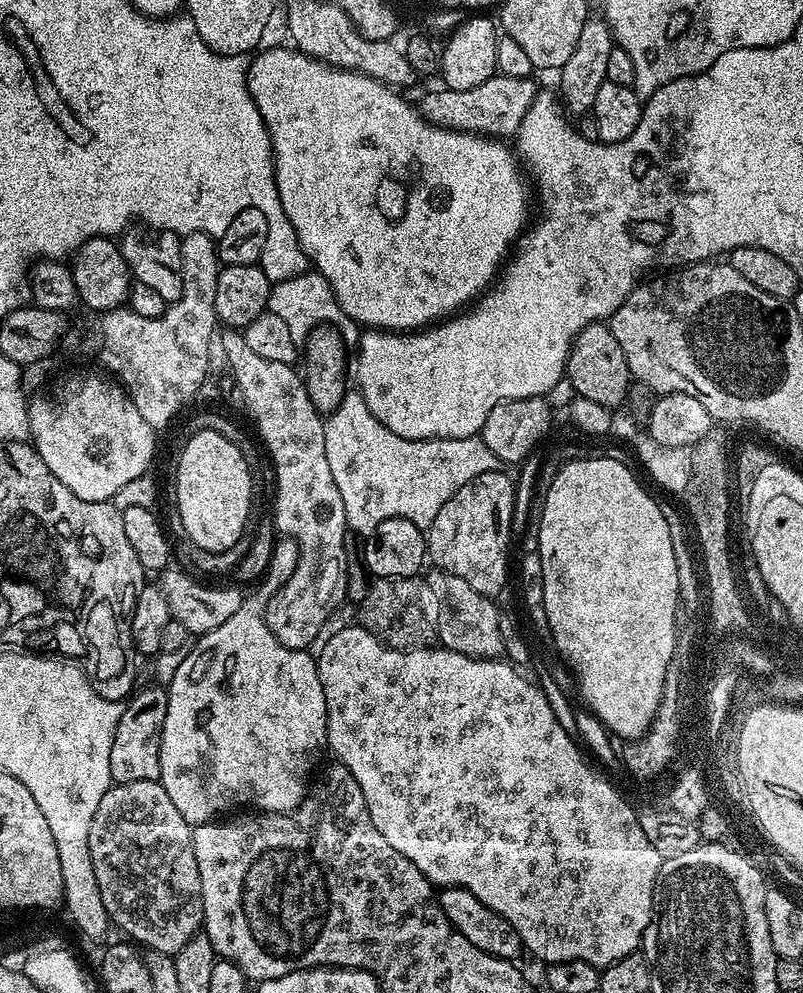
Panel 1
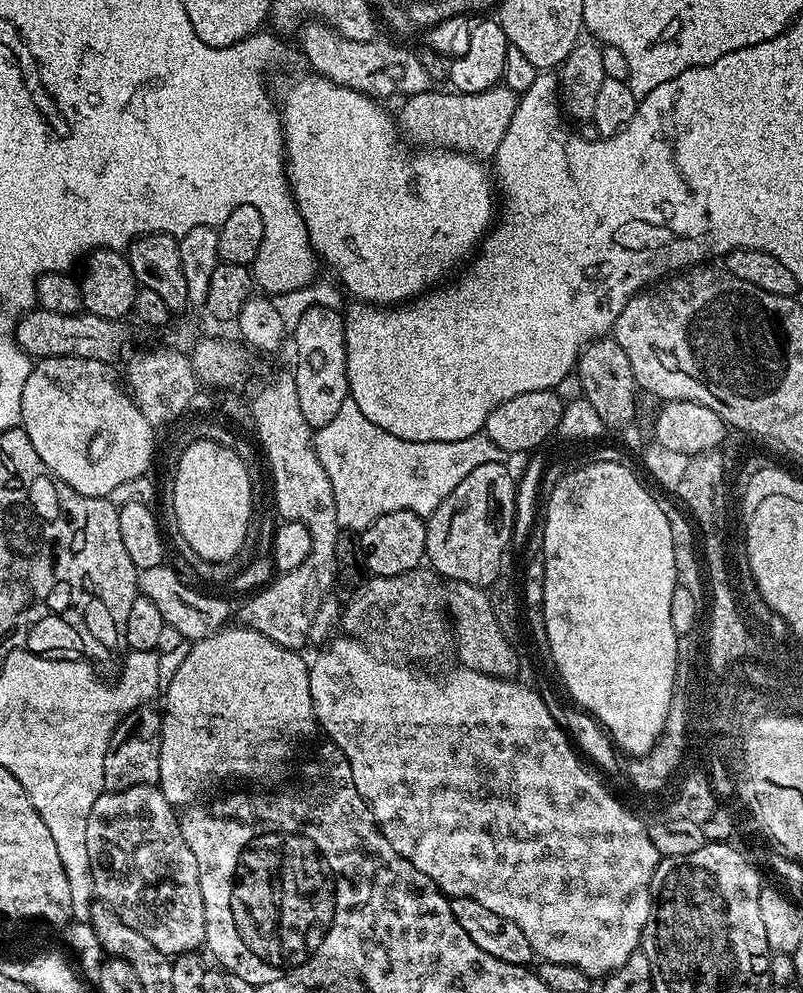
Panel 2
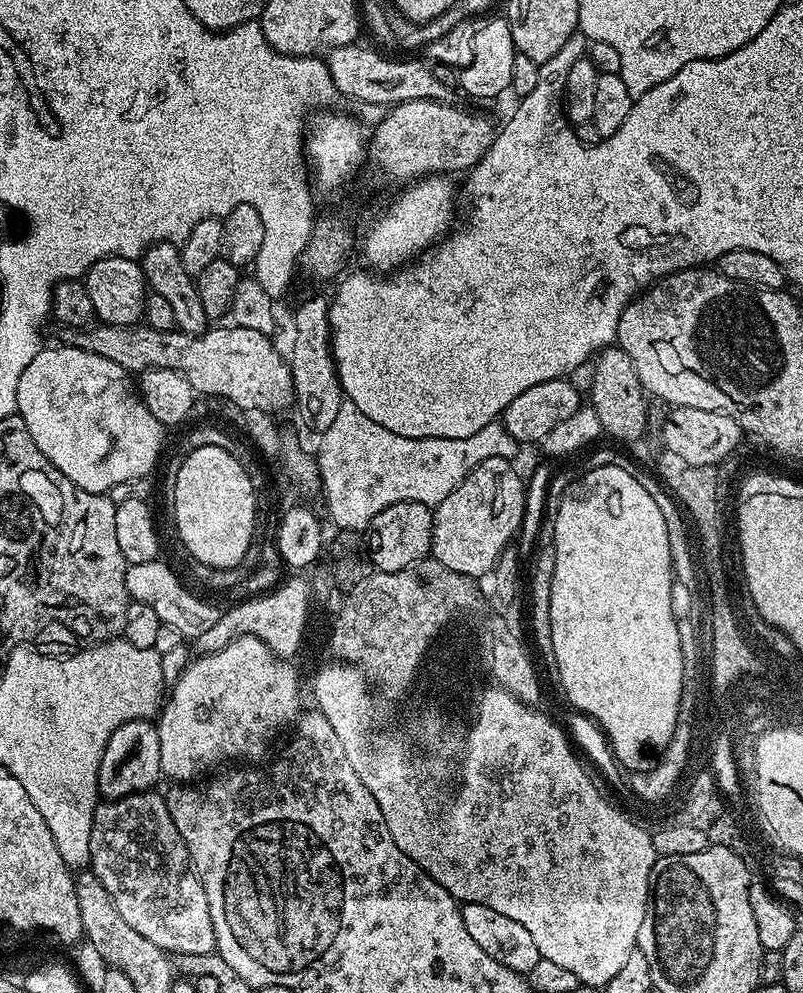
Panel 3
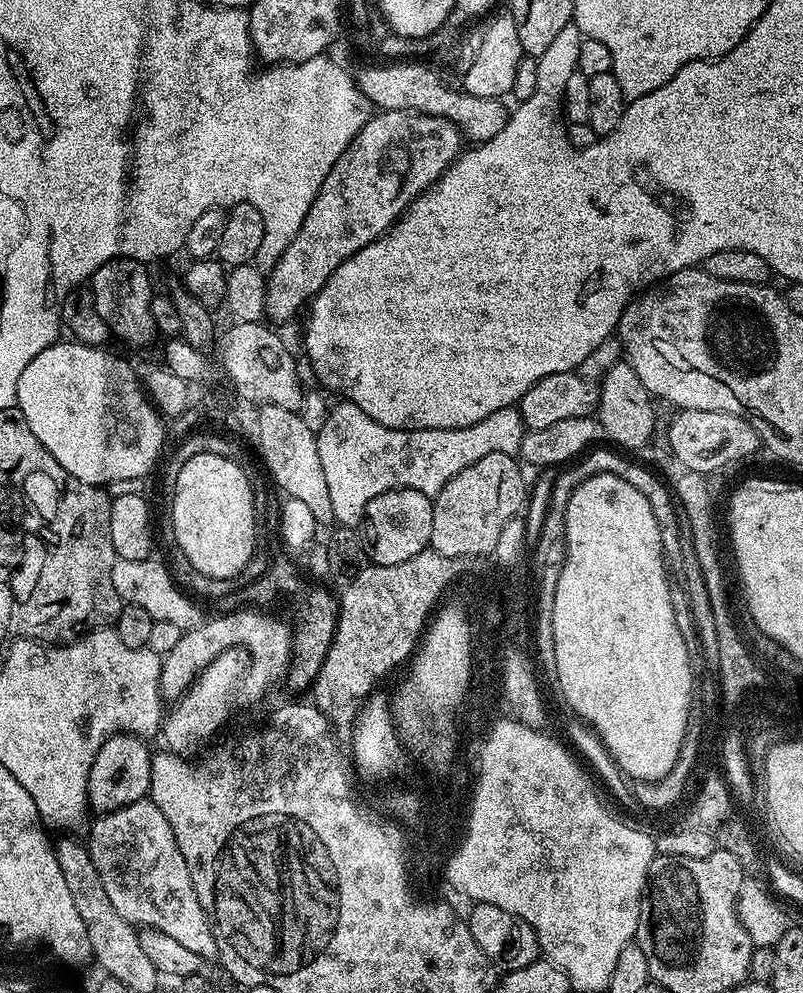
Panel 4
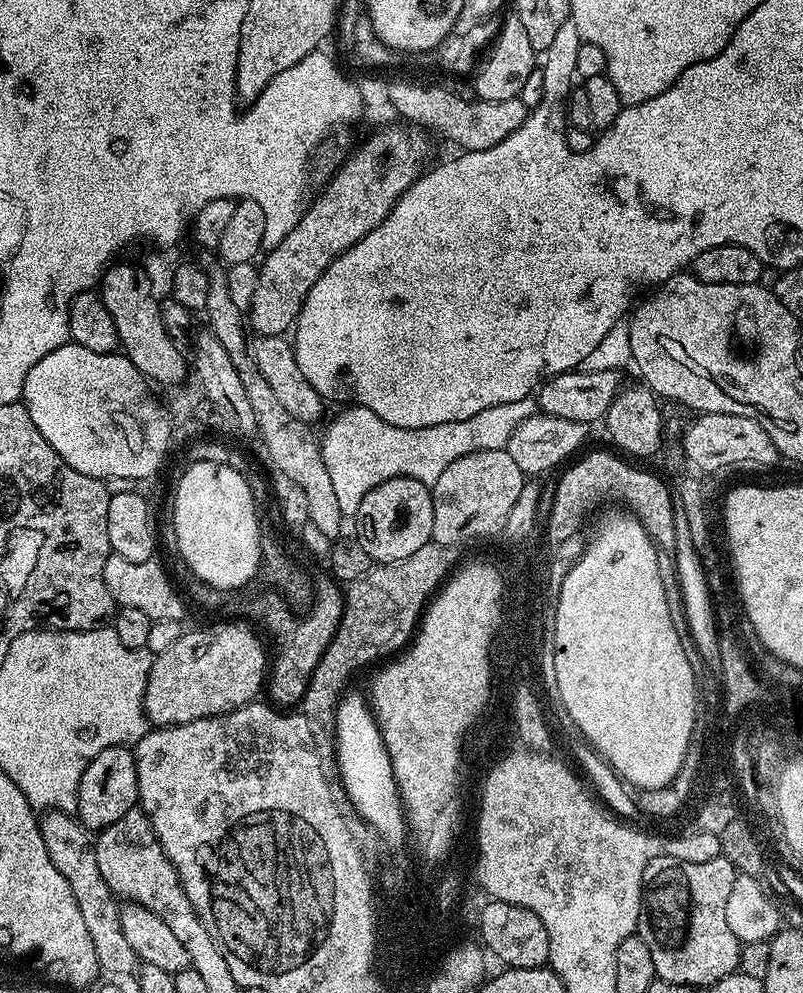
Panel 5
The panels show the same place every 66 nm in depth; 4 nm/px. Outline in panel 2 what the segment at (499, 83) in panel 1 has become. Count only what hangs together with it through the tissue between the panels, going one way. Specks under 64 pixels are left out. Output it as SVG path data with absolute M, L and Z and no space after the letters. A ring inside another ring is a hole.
M503 86L478 94L447 91L419 92L401 103L404 105L400 108L400 116L398 112L398 128L403 139L428 150L467 152L477 158L495 157L498 146L502 146L502 138L506 138L510 118L514 118L517 93Z

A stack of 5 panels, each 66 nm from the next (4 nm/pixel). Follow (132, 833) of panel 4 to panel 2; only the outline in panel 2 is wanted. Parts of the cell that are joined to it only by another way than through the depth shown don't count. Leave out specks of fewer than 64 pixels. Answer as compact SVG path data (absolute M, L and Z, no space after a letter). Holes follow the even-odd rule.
M143 784L142 786L130 786L130 790L118 790L117 792L103 791L90 806L90 818L86 818L86 850L90 853L90 870L94 874L94 886L96 887L96 900L103 904L105 908L114 910L126 926L138 930L138 934L143 934L158 950L162 950L169 958L175 958L184 952L197 951L204 944L206 934L206 910L202 902L202 886L198 882L198 862L194 862L194 854L190 851L190 846L186 846L186 838L182 838L182 826L177 809L162 794L160 787L154 784Z

